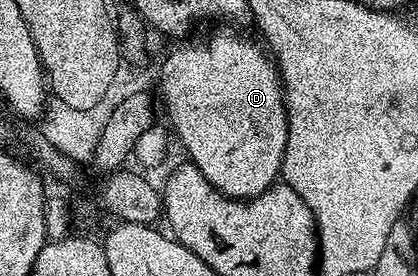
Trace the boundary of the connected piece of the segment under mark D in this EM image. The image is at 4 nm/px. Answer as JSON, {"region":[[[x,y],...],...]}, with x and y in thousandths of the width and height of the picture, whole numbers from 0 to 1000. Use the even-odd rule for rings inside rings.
{"region":[[[529,116],[493,159],[443,159],[419,178],[385,232],[385,362],[404,417],[402,460],[419,493],[423,475],[452,562],[445,569],[481,620],[486,645],[555,725],[598,725],[665,663],[677,558],[687,543],[684,344],[672,315],[672,268],[663,221],[608,145],[557,116]]]}

